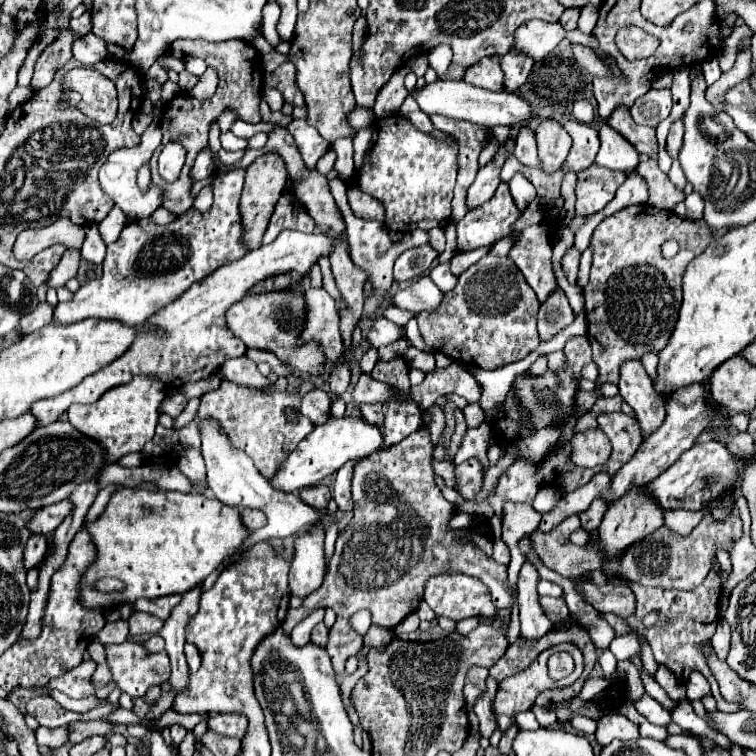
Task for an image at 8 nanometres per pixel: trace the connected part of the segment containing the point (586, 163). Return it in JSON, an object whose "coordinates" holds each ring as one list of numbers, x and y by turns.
{"coordinates":[[575,118,565,122,563,126,569,132,569,136,573,138,573,146,567,156,567,166,575,172,581,172,581,170,589,168,597,156,597,150,599,150,597,128,589,126,589,124,581,124]]}

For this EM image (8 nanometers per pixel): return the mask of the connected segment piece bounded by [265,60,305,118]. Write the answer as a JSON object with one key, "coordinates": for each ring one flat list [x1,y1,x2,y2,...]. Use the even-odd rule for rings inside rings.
{"coordinates":[[287,60,281,66,277,66,275,72,265,76,265,84,277,88,283,94,285,102,289,102,293,106,293,114,291,114,293,118,305,118,305,100,303,100,301,90,297,90,297,86,295,86,293,62]]}

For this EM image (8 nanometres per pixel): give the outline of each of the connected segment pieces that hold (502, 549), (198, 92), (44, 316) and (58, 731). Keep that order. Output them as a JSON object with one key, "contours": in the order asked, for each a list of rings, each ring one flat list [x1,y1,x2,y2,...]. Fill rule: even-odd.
{"contours":[[[495,540,495,546,493,546,493,558,501,564,509,564,509,548,503,540]],[[209,66,205,70,205,74,199,76,199,82,187,94,191,94,193,98,198,100,205,100,205,98,209,98,215,92,215,88,217,88,217,72]],[[43,302,43,304,39,304,33,312,25,314,25,316,21,318,21,322,19,322,19,326,21,326,21,336,25,336,25,334,29,334,29,332,33,332,33,330,39,330,39,328,45,326,47,322,51,322,51,312,53,312,53,308,49,308,49,304]],[[39,726,35,730,37,734,37,744,39,746,49,746,49,748,59,748,67,742,67,728,45,728,45,726]]]}

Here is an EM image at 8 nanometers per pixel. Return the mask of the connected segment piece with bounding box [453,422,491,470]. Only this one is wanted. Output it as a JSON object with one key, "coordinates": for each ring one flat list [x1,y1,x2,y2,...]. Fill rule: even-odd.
{"coordinates":[[483,422,479,428,467,428,463,444,461,444,461,448,459,448,459,452,457,452,453,462,461,464,467,458,479,458,481,464,487,470,489,468,489,462,487,462,489,440,491,440,491,426,487,422]]}

